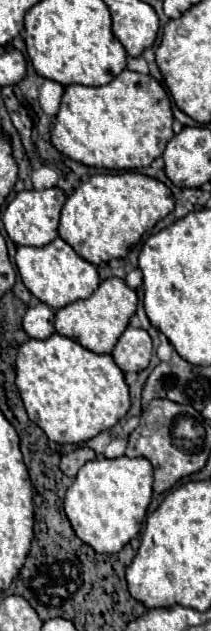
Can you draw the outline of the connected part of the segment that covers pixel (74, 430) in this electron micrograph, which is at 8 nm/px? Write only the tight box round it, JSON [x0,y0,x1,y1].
[17,333,131,443]

